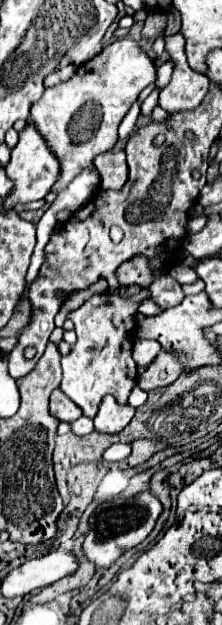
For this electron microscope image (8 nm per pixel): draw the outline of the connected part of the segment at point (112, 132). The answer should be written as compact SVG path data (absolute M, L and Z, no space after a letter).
M116 39L102 53L80 65L74 77L44 89L42 97L30 111L30 119L48 141L62 163L58 185L70 183L82 169L92 167L92 159L106 153L118 141L118 125L138 99L140 91L156 81L156 67L148 53L134 39Z

